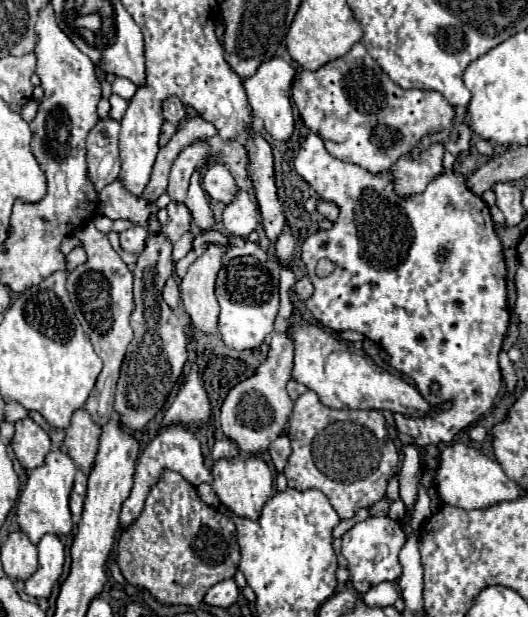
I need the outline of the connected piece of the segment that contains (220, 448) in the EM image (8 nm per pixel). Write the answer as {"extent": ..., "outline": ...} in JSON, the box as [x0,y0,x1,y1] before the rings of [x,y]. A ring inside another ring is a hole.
{"extent":[212,438,238,460],"outline":[[[222,438],[222,440],[218,440],[216,444],[214,444],[214,448],[212,448],[212,458],[214,460],[220,460],[220,458],[224,458],[224,456],[238,456],[238,446],[232,442],[232,440],[228,440],[228,438]]]}

